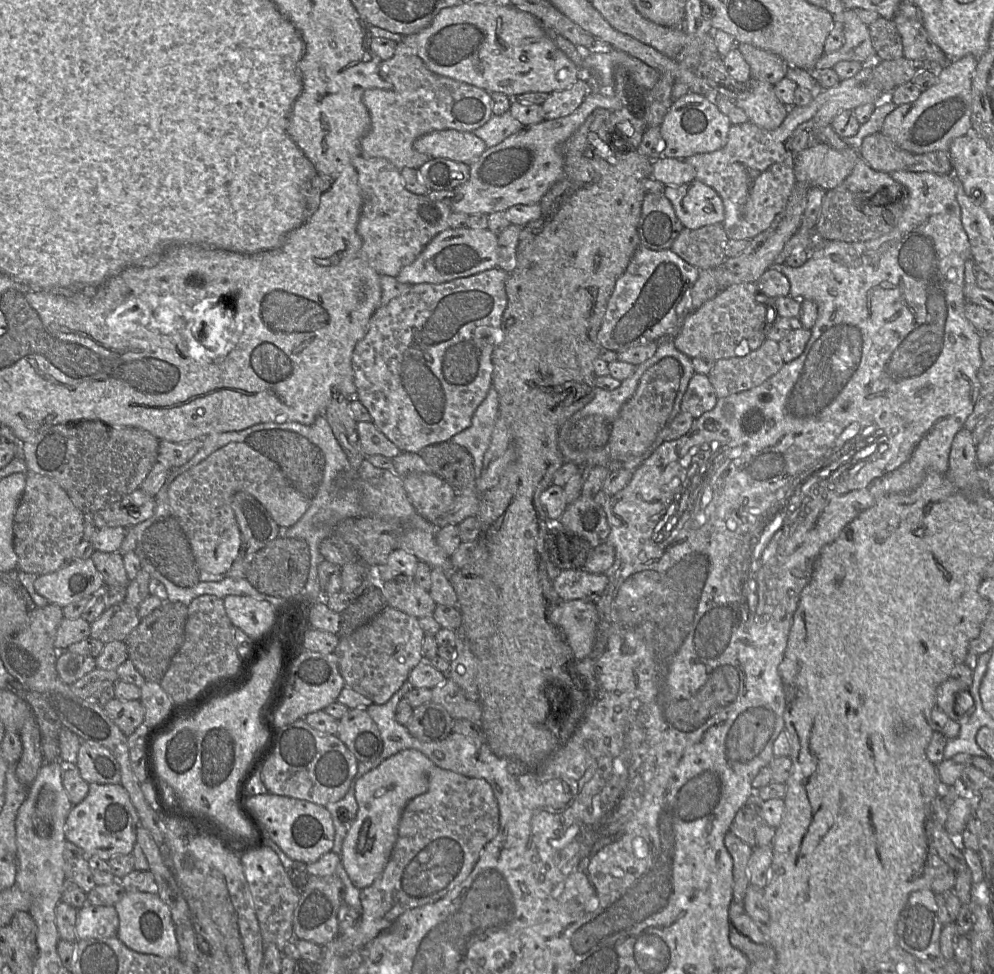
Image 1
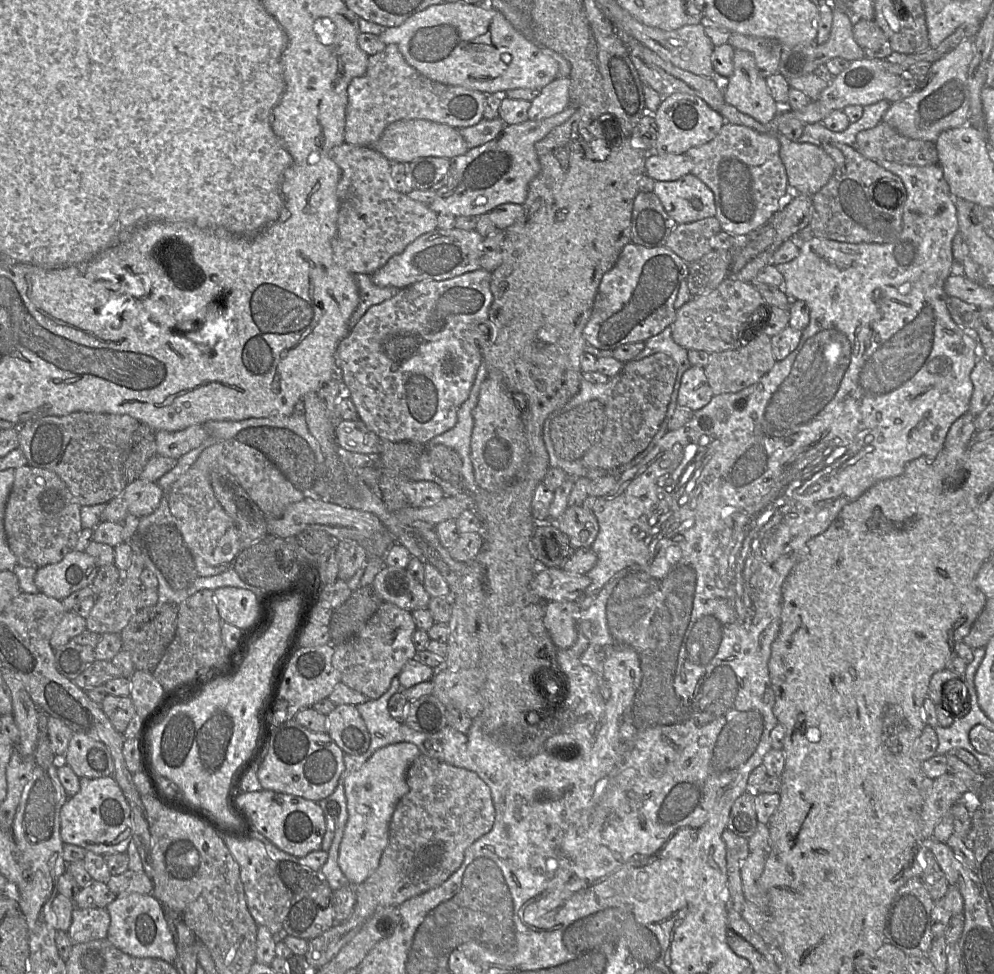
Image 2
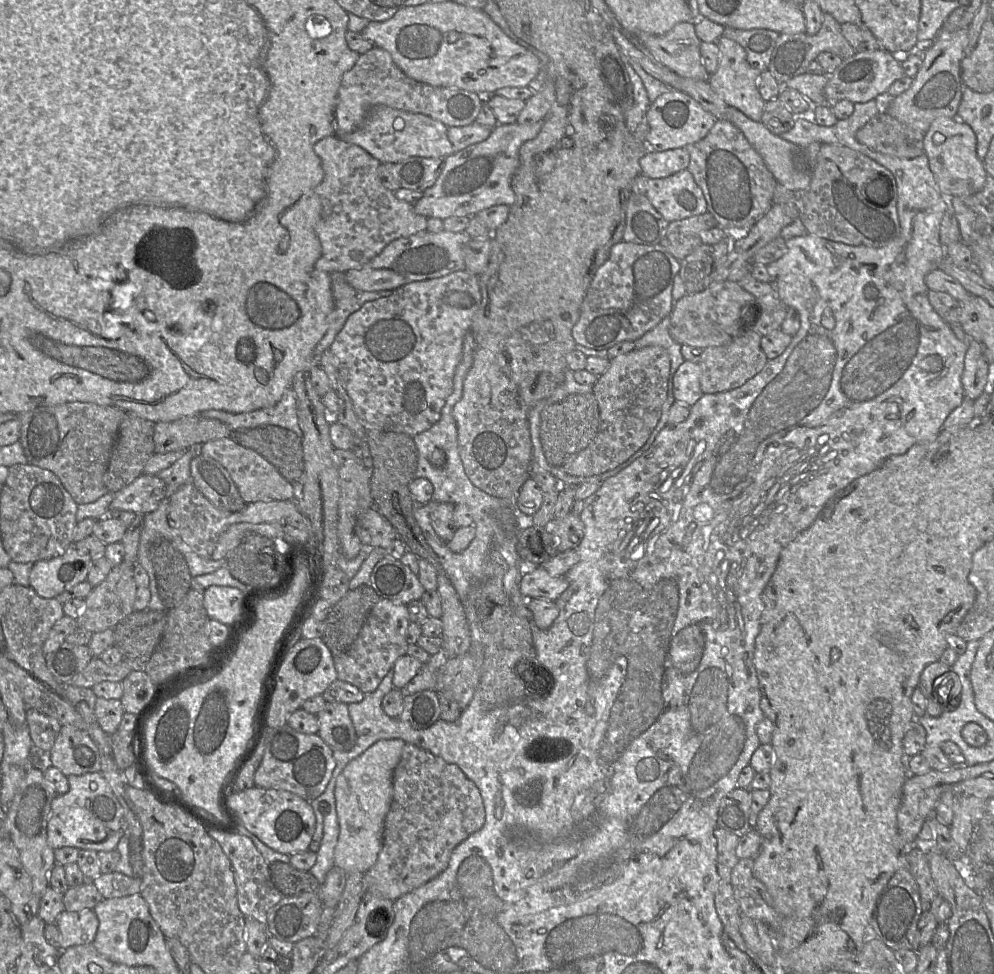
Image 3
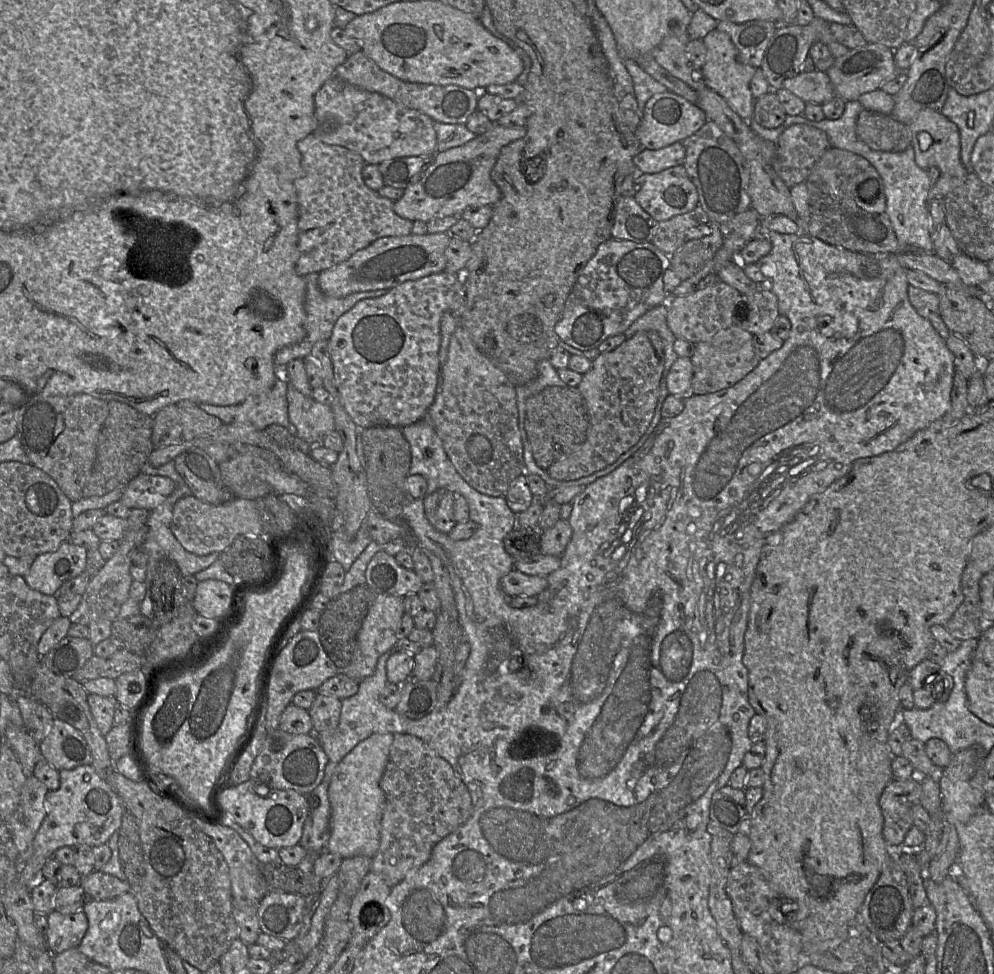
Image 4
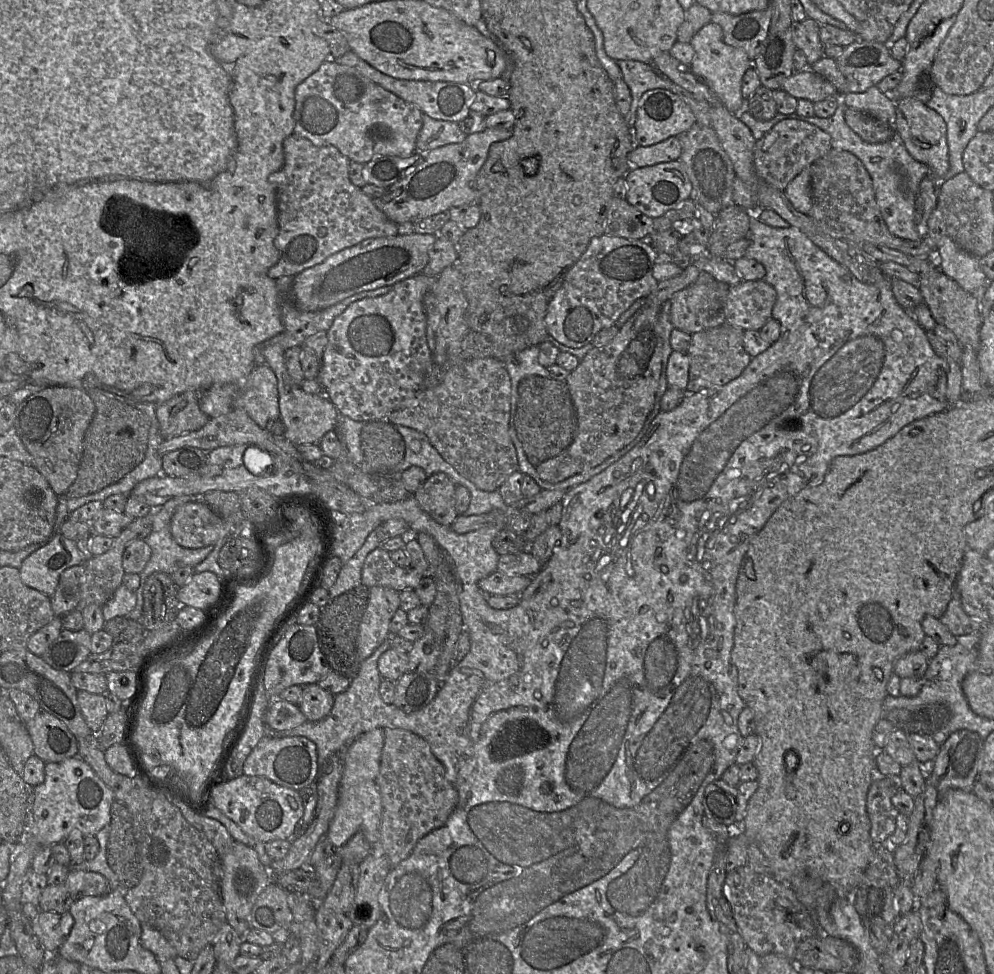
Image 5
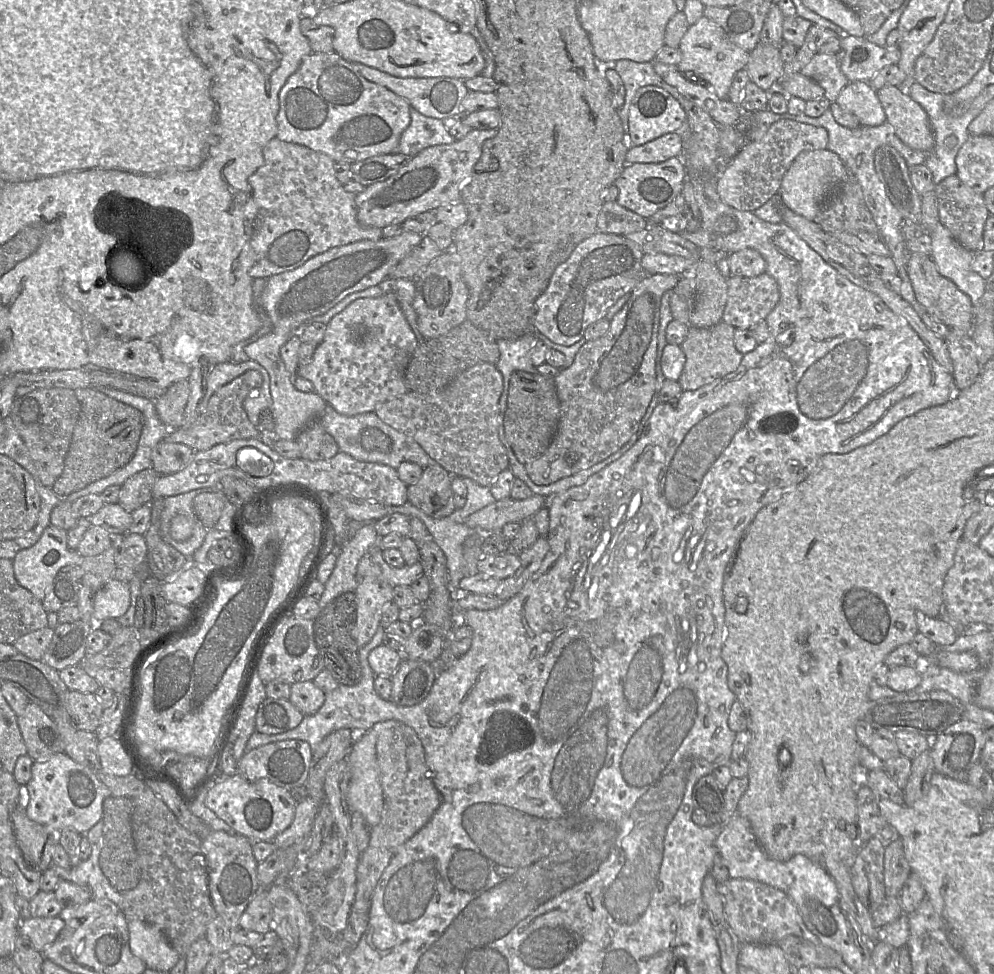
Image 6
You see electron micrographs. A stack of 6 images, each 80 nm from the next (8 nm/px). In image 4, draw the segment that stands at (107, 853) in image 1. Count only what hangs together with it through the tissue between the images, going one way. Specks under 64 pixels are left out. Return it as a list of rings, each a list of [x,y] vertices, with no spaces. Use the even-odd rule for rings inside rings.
[[[83,765],[78,766],[71,770],[61,770],[59,771],[60,775],[60,786],[57,790],[49,791],[46,795],[46,815],[45,818],[33,840],[33,853],[32,856],[27,860],[22,860],[22,855],[20,854],[19,861],[15,863],[18,871],[18,877],[20,882],[26,884],[26,885],[33,885],[34,882],[41,877],[41,869],[43,865],[45,864],[46,860],[50,857],[52,857],[55,853],[55,851],[63,846],[76,846],[76,845],[88,845],[90,847],[106,844],[109,838],[119,829],[122,821],[122,816],[125,812],[125,808],[123,806],[123,803],[121,799],[119,798],[118,794],[114,791],[114,789],[109,785],[107,781],[105,781],[103,778],[100,777],[100,775],[97,773],[97,771],[93,768],[92,765]]]

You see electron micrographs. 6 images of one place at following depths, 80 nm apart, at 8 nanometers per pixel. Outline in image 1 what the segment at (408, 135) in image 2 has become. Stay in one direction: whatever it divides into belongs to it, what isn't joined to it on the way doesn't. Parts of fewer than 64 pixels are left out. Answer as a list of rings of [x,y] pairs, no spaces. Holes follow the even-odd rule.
[[[446,129],[419,137],[413,147],[431,158],[443,157],[470,164],[485,151],[487,145],[473,132]]]

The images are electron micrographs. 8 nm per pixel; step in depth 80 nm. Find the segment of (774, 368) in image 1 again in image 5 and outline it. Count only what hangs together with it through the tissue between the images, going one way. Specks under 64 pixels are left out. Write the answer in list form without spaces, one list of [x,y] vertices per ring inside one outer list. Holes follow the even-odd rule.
[[[724,323],[719,327],[691,335],[691,343],[687,351],[690,364],[686,393],[725,385],[743,372],[753,358],[744,349],[744,331],[739,327]]]

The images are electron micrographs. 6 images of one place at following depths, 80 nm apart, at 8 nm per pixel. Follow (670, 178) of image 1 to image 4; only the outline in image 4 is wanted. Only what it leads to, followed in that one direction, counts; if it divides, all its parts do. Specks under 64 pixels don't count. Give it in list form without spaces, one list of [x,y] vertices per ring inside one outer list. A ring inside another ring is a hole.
[[[676,142],[659,150],[642,149],[633,158],[638,172],[655,174],[666,169],[683,166],[686,150],[681,142]]]

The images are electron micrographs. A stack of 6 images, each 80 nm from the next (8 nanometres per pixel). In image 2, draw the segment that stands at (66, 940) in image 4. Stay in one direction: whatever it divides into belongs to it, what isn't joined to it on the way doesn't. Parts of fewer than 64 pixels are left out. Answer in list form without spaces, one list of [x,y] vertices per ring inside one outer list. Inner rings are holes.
[[[74,908],[68,930],[73,945],[106,938],[110,915],[106,908]]]

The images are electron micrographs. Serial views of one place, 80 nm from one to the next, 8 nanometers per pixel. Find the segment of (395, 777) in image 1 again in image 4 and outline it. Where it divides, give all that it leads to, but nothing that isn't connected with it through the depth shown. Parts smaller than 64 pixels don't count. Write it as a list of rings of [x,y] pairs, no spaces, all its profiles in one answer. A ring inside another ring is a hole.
[[[372,734],[346,754],[334,770],[328,788],[331,813],[327,849],[341,859],[354,856],[373,858],[378,850],[385,807],[385,795],[379,783],[392,742],[393,734]]]

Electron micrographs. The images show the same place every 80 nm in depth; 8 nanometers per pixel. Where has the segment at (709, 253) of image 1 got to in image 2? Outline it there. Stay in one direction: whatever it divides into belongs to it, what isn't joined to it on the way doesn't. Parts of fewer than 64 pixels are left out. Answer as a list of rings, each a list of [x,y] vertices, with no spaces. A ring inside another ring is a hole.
[[[715,217],[688,224],[676,224],[665,247],[672,250],[686,263],[691,263],[713,250],[709,239],[720,231],[722,231],[720,222]]]

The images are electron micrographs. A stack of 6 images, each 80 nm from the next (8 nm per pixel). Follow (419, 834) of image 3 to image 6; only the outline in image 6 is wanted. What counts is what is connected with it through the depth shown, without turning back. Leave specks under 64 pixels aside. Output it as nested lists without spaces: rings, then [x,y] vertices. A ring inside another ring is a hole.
[[[396,720],[374,724],[376,753],[383,789],[388,845],[393,853],[415,835],[431,819],[441,803],[441,795],[435,787],[425,760],[423,745],[416,732]]]

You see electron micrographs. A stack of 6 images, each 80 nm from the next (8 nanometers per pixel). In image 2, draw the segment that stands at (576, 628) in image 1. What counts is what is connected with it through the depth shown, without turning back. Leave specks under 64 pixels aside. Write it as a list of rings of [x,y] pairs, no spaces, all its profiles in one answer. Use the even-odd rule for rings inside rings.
[[[576,601],[545,603],[543,623],[558,649],[570,648],[577,639]]]

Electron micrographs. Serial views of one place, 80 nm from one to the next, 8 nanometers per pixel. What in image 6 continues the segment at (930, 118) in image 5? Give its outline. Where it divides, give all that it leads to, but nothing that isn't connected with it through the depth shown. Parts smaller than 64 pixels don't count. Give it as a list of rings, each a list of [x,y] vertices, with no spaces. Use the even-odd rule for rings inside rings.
[[[884,86],[877,96],[897,136],[910,148],[928,153],[935,146],[935,136],[927,112],[903,87]]]

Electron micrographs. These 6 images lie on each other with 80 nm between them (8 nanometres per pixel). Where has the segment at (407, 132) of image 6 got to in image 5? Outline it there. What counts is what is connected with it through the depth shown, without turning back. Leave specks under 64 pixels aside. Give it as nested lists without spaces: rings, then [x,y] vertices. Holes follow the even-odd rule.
[[[423,113],[422,127],[417,136],[417,153],[462,142],[467,135],[460,129],[459,124],[451,121],[436,120]]]

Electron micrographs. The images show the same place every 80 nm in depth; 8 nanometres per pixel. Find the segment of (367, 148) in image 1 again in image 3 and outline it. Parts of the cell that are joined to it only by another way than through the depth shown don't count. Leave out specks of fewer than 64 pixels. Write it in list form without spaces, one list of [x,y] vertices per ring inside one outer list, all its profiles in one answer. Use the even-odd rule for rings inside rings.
[[[374,47],[361,54],[354,67],[342,77],[335,110],[335,136],[343,140],[343,136],[359,128],[370,109],[378,105],[424,114],[447,127],[466,126],[475,122],[484,98],[472,91],[416,81],[395,64],[389,52]]]

